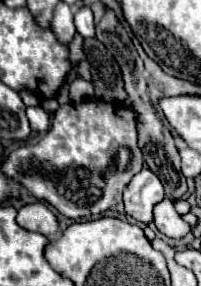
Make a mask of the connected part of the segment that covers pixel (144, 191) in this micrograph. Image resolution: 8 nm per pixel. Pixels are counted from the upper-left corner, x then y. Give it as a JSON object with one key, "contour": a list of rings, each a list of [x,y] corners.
{"contour":[[[148,167],[134,175],[124,191],[126,213],[144,225],[150,225],[154,221],[154,205],[160,203],[162,199],[164,187]]]}

